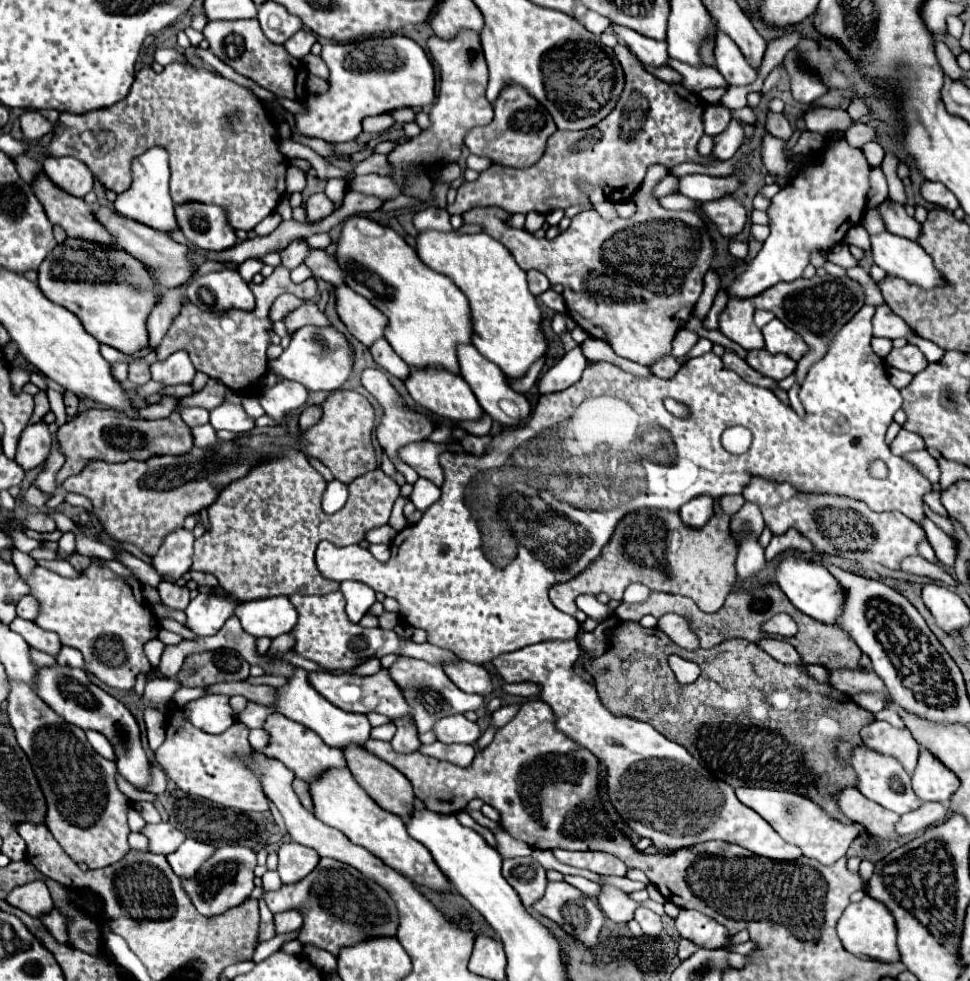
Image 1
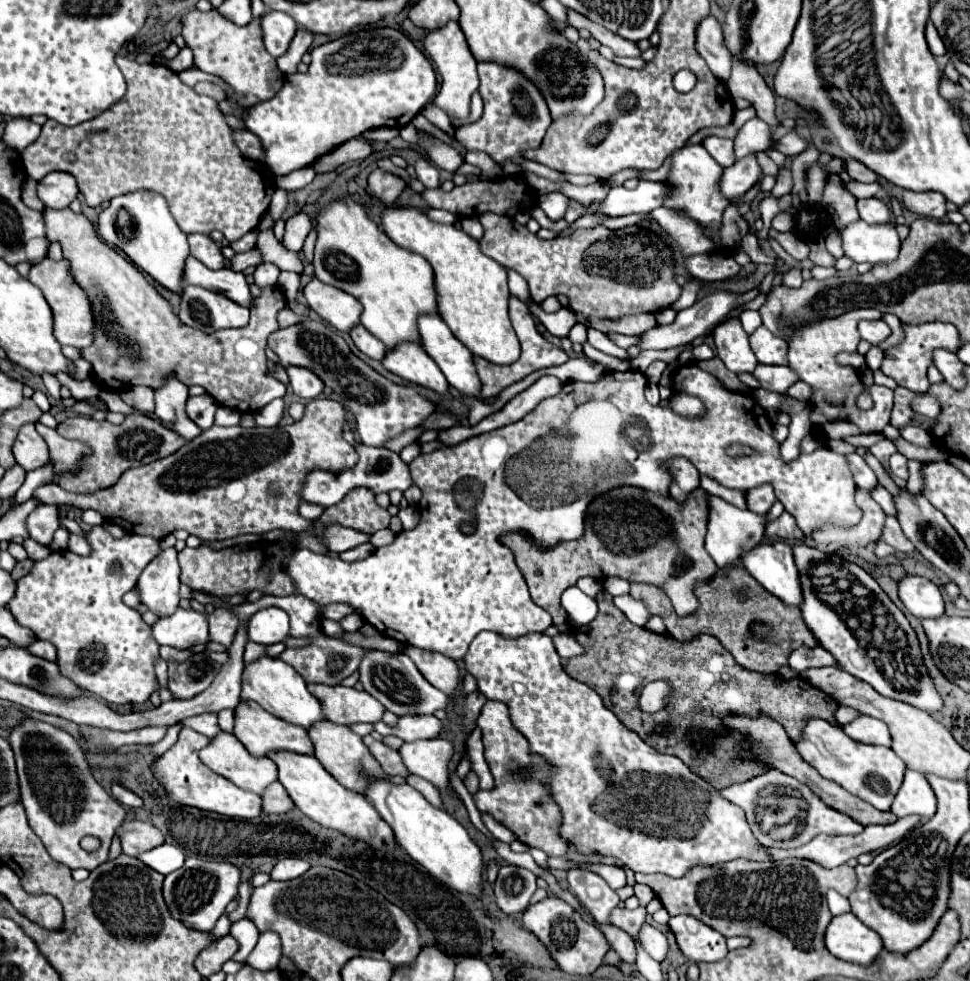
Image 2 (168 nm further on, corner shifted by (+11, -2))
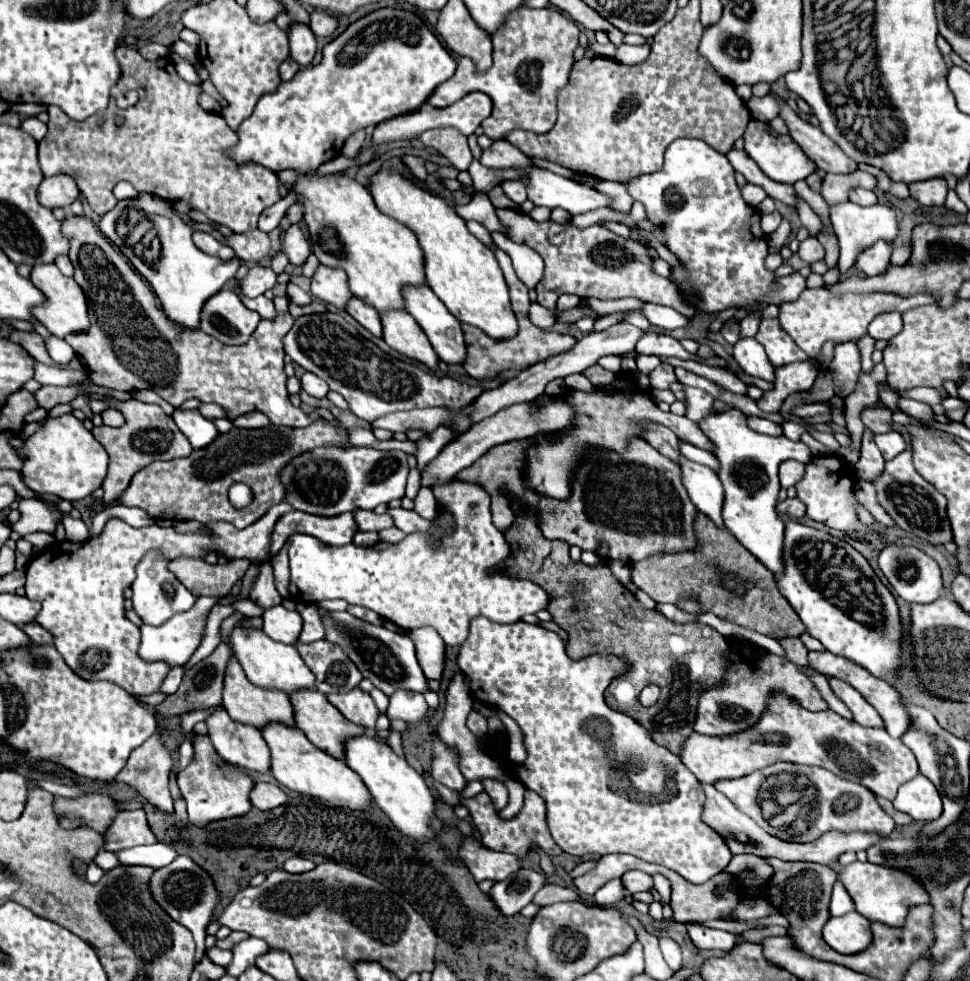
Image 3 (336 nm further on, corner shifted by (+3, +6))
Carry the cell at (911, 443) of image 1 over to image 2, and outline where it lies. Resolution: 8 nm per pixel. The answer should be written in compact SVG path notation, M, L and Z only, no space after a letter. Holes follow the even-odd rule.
M883 439L883 441L879 441L879 443L875 443L875 445L871 445L869 447L869 451L883 463L883 465L887 465L887 461L889 461L889 457L897 451L895 449L895 445L891 443L891 441L887 441L887 439Z

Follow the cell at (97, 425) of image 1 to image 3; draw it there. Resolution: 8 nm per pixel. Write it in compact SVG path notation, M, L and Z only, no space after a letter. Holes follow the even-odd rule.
M131 399L131 401L121 403L121 413L125 415L123 427L107 427L107 425L93 427L95 439L109 453L109 473L107 473L105 481L101 483L105 503L113 503L127 489L131 477L139 469L149 465L151 461L157 461L157 459L167 461L167 459L187 457L193 451L193 447L189 445L189 439L177 429L175 421L169 415L165 415L159 405L149 405L149 403ZM153 429L157 433L151 433Z

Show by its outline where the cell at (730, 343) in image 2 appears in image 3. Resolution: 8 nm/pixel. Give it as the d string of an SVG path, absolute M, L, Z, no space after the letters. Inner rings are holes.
M741 337L733 345L733 357L741 365L741 369L751 377L761 377L765 381L775 379L773 365L769 365L769 359L765 357L765 349L757 339Z

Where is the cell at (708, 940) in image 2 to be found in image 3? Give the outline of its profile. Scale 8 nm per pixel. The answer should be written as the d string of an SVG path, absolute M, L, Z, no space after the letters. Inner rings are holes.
M689 921L685 923L691 941L695 943L697 949L719 949L719 951L729 951L735 945L735 935L727 933L727 931L719 931L719 929L711 929L705 927L697 921Z

